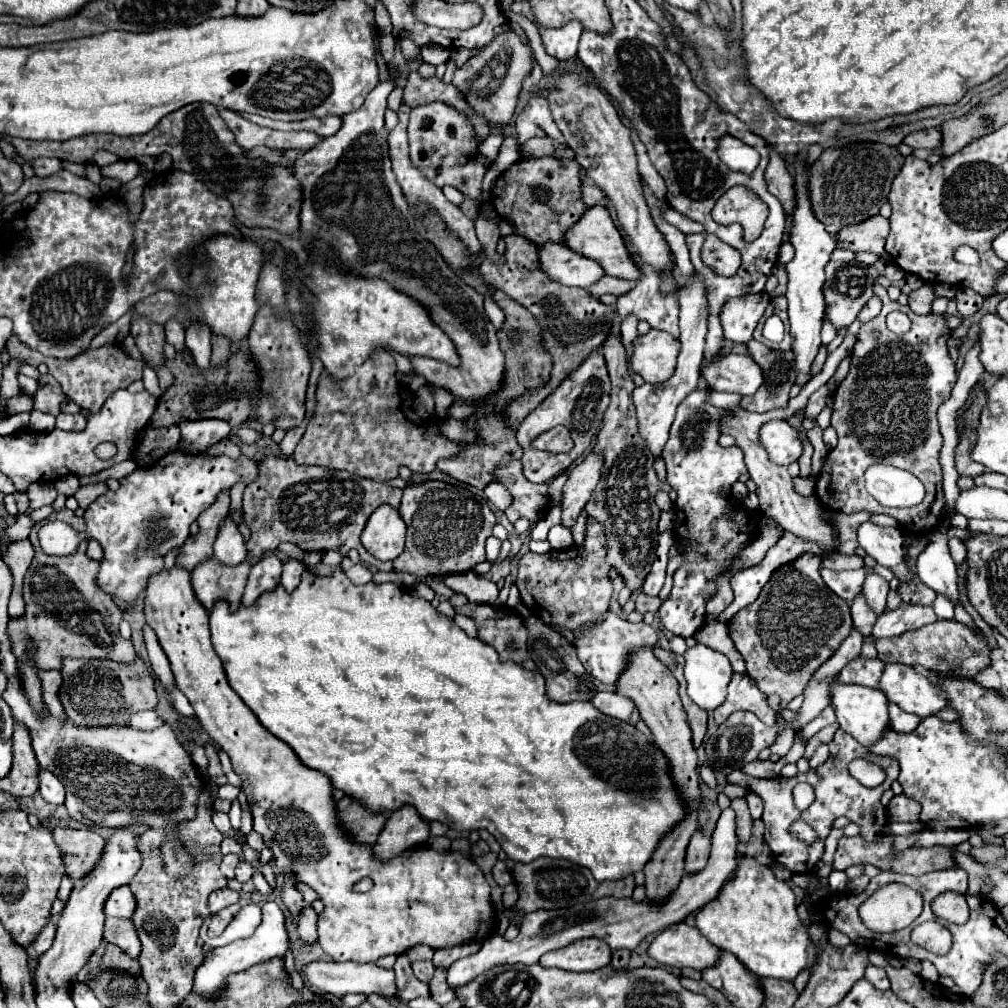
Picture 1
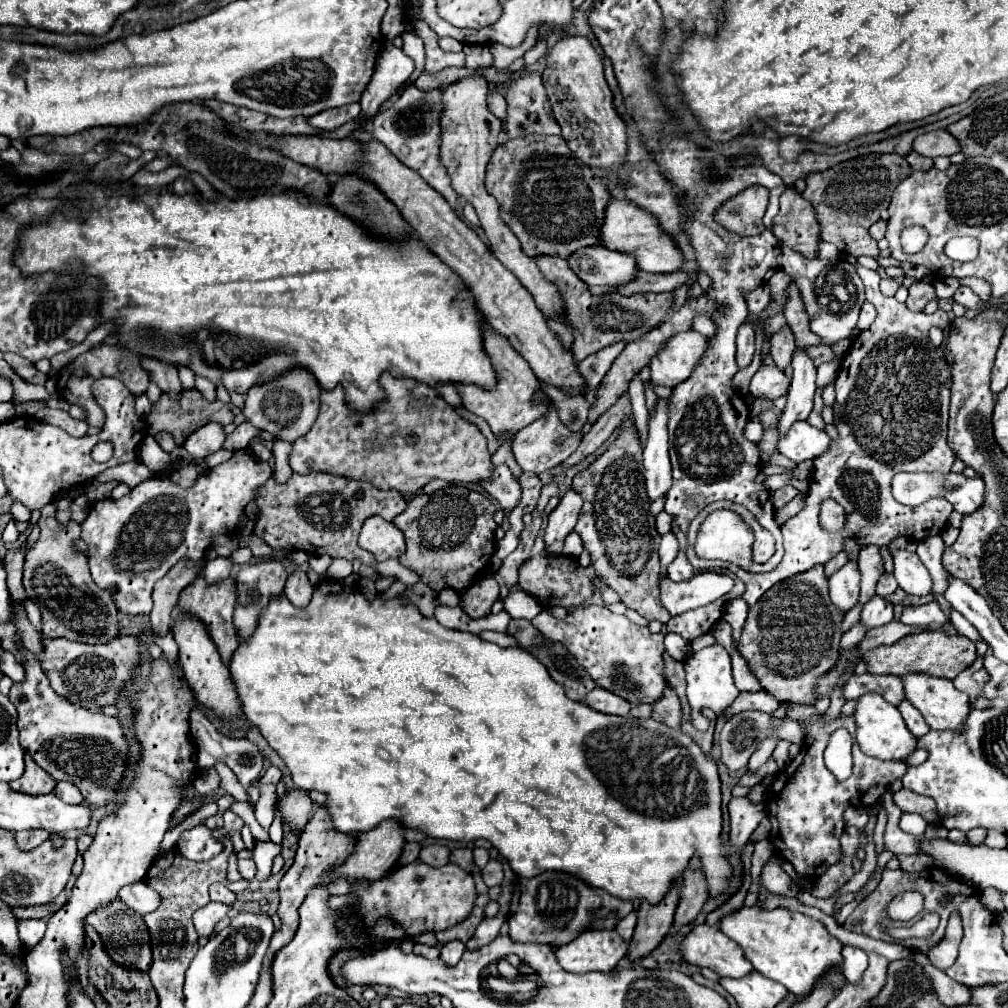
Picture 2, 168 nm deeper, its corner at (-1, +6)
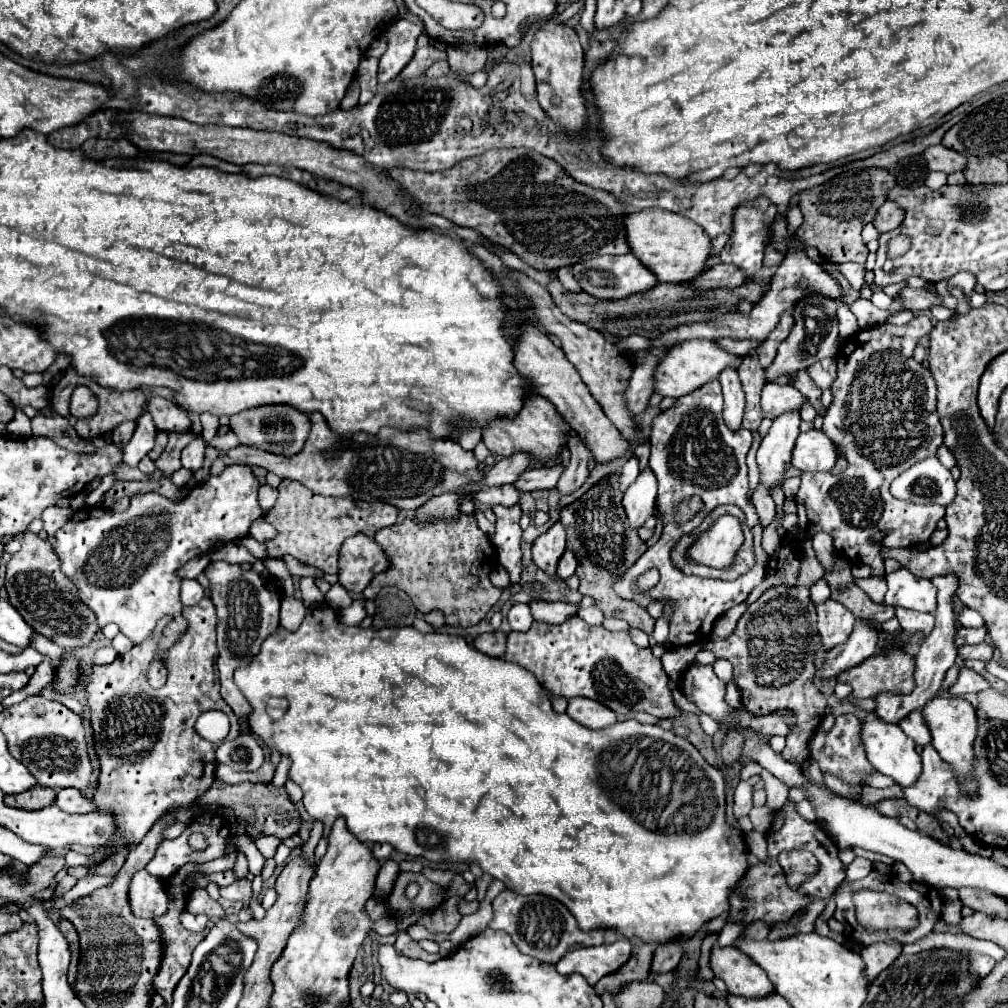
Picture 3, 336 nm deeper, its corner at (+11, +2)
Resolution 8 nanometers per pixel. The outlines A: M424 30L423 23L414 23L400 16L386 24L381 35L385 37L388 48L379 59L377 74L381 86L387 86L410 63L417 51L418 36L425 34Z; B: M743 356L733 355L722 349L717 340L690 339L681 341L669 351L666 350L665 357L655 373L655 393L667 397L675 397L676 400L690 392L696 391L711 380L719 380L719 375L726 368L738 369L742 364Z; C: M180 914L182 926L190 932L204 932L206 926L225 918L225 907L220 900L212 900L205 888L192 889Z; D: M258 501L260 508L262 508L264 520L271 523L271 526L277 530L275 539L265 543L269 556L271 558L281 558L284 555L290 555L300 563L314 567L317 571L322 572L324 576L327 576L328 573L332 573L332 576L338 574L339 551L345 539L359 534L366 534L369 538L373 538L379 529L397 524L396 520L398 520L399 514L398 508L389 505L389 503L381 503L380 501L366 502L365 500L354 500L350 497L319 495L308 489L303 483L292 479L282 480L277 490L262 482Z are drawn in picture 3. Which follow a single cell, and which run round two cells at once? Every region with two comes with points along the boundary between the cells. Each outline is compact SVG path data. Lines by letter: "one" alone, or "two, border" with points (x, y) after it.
A: one
B: one
C: two, border (185, 907), (193, 914), (205, 914), (210, 923)
D: two, border (277, 489), (277, 496), (273, 506), (262, 515)

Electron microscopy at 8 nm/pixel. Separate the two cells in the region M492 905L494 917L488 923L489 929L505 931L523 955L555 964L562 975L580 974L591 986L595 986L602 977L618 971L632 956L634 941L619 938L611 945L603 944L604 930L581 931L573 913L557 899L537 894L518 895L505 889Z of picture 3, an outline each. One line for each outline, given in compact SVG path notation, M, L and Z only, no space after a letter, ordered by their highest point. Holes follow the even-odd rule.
M505 889L493 900L492 905L494 917L488 923L488 928L505 931L523 955L530 955L544 963L558 964L574 948L596 947L604 942L604 930L581 931L573 913L563 903L551 897L537 894L518 895Z
M619 938L611 945L596 947L578 947L569 951L555 964L562 975L580 974L591 986L595 986L602 977L610 975L630 960L634 941Z

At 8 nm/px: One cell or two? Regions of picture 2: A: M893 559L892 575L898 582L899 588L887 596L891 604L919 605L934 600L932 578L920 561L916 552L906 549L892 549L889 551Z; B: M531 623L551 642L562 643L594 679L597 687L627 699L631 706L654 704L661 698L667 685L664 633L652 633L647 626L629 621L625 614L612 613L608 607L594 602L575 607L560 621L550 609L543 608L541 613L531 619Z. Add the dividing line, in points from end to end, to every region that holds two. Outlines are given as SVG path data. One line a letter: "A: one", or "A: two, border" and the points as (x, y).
A: two, border (899, 588), (915, 595), (931, 593)
B: one

